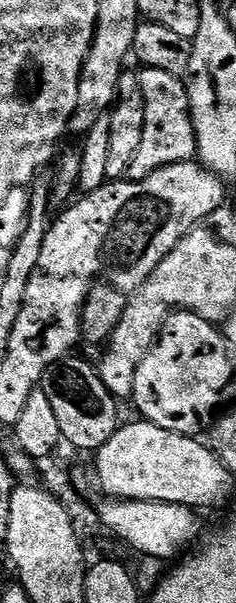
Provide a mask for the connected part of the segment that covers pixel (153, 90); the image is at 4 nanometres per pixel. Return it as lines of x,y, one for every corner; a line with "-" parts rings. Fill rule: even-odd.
142,68
139,76
147,115
143,119
143,140
127,174
131,181
142,181
147,179
147,175
163,167
191,161
197,157
197,136
189,110
189,90
186,82
158,69

